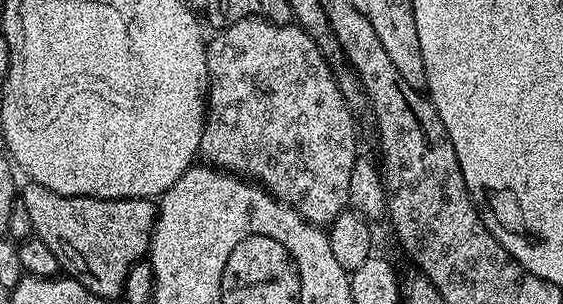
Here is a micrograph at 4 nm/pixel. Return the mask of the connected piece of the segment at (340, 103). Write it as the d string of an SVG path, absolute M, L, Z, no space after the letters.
M250 16L247 20L241 20L232 26L221 29L215 36L218 37L215 40L211 39L206 46L206 61L208 62L210 83L208 85L208 103L206 106L206 125L202 131L202 141L198 147L201 159L212 168L224 172L233 172L239 177L251 182L257 182L277 200L282 201L283 204L289 204L305 220L319 226L328 226L341 212L347 211L350 202L348 186L352 178L352 166L360 156L358 140L354 137L356 117L351 112L350 107L346 105L340 86L336 86L336 78L330 68L330 63L326 61L324 54L320 54L320 50L316 50L316 42L312 42L312 38L308 38L308 34L303 28L299 28L293 22L273 24L271 20Z

